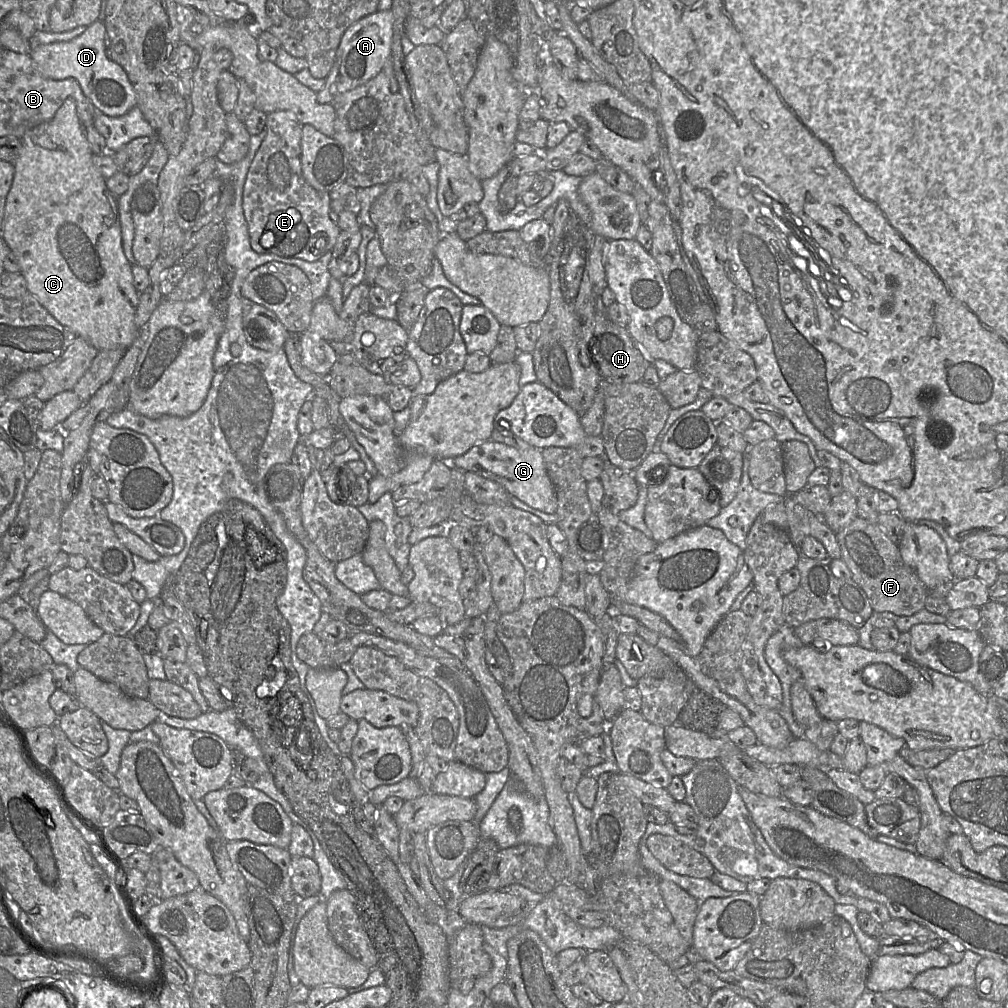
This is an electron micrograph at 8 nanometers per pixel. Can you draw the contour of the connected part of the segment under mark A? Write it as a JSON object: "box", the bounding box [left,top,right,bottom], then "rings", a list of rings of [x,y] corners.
{"box":[317,9,393,103],"rings":[[[391,9],[377,10],[346,29],[337,49],[333,67],[325,78],[325,85],[317,93],[320,103],[332,103],[340,94],[370,80],[382,70],[391,54],[393,21]]]}

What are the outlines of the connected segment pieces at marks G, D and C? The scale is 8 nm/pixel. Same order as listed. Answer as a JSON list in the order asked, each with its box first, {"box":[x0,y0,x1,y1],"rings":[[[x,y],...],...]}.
[{"box":[444,440,556,514],"rings":[[[488,440],[473,446],[460,456],[444,461],[448,461],[450,468],[464,469],[501,484],[510,495],[532,508],[547,514],[556,513],[556,491],[547,473],[542,449],[520,449]]]},{"box":[30,21,137,116],"rings":[[[94,21],[82,34],[69,41],[40,44],[31,49],[30,56],[45,78],[74,78],[96,110],[107,116],[122,116],[137,105],[136,92],[126,71],[107,54],[107,32],[103,21]]]},{"box":[1,98,140,351],"rings":[[[67,98],[50,121],[26,131],[21,141],[21,154],[14,164],[15,175],[6,200],[1,236],[18,260],[20,272],[27,282],[28,292],[36,297],[59,323],[68,327],[77,336],[87,340],[98,351],[116,348],[126,350],[137,338],[140,331],[135,324],[135,313],[140,294],[133,285],[132,265],[128,262],[123,251],[118,197],[108,189],[107,179],[101,175],[92,162],[93,152],[78,119],[75,100]]]}]

